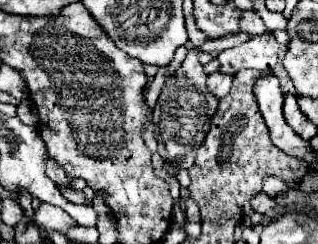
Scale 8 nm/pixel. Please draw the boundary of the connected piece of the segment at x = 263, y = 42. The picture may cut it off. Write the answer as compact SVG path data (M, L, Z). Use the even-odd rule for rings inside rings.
M271 31L263 35L255 35L233 49L221 51L217 57L221 61L219 71L235 75L243 67L251 67L257 71L273 69L277 63L277 51L279 51L279 45Z

